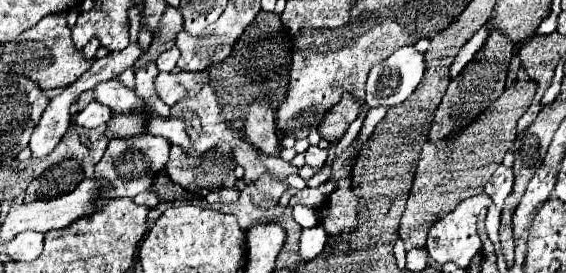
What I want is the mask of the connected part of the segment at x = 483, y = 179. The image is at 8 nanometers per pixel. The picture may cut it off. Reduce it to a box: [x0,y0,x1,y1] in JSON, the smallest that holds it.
[399,81,535,249]

